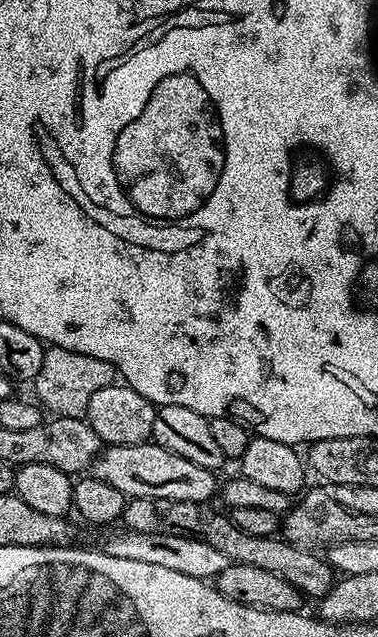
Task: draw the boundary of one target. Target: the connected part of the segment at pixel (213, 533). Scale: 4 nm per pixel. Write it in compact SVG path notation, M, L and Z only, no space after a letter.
M132 497L123 508L122 524L133 531L149 531L157 535L185 535L189 539L201 539L216 551L229 555L232 563L261 567L261 571L273 571L281 575L293 587L297 587L308 598L318 599L335 586L336 570L318 552L293 545L282 536L262 537L241 531L223 512L214 513L212 506L198 501L181 499L153 499L152 497Z

